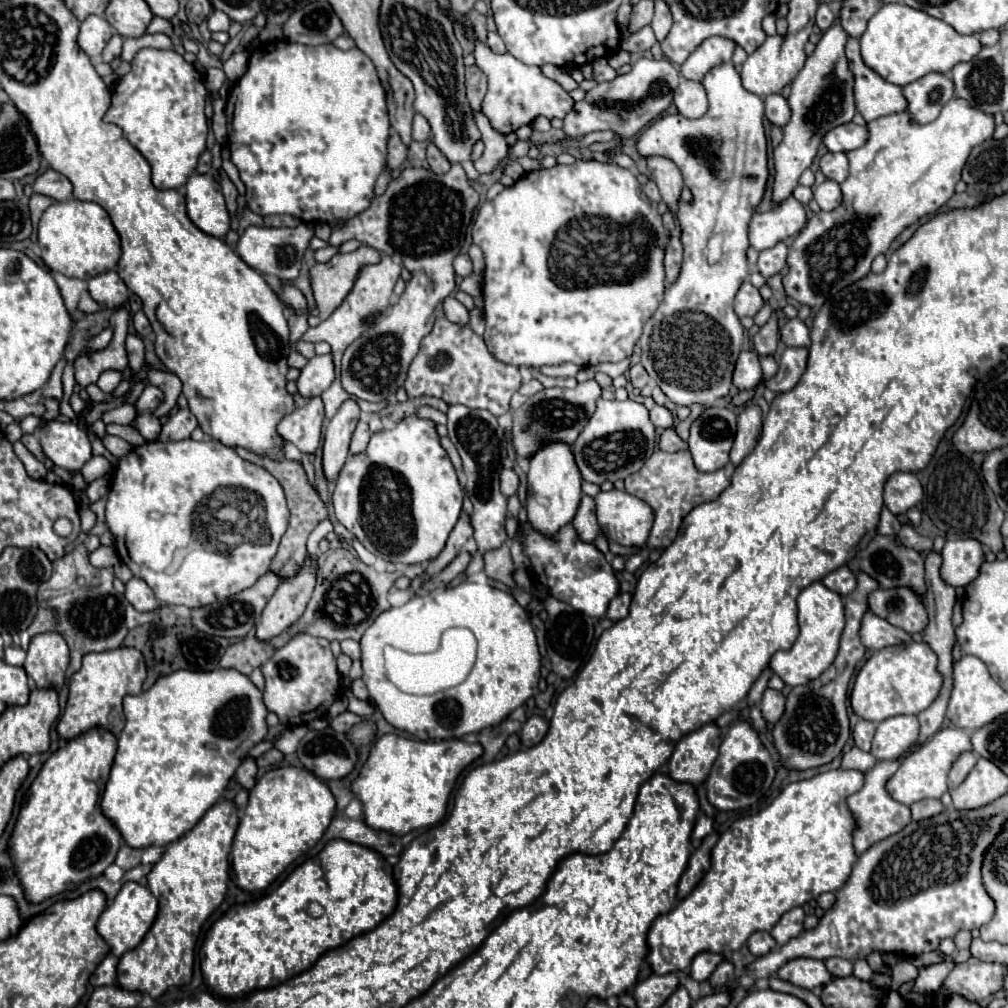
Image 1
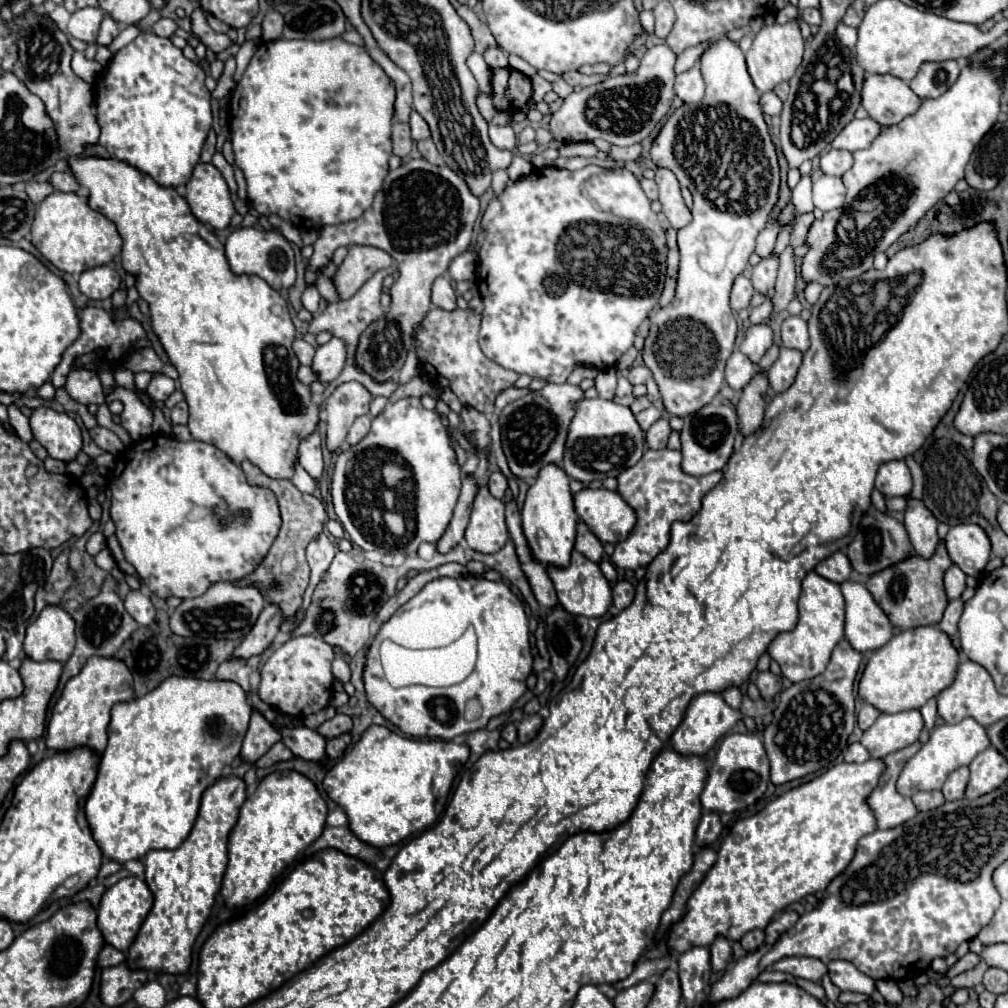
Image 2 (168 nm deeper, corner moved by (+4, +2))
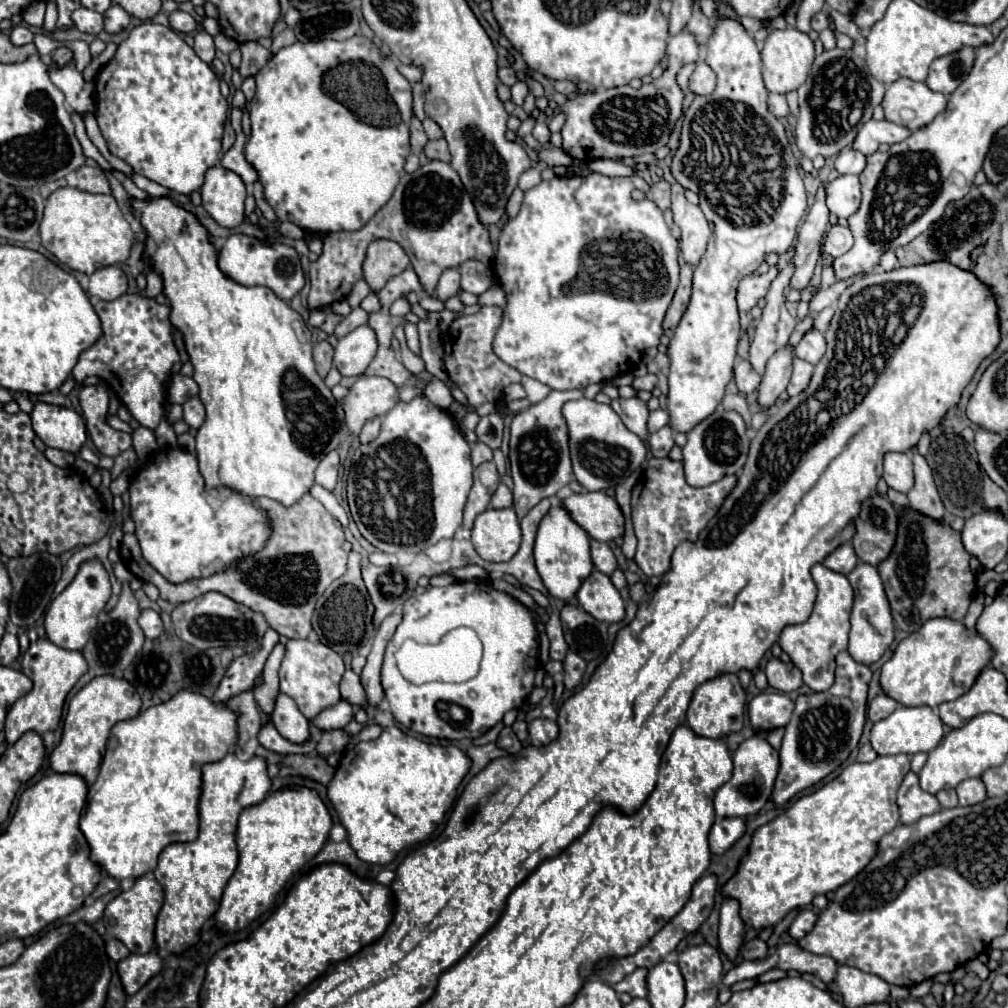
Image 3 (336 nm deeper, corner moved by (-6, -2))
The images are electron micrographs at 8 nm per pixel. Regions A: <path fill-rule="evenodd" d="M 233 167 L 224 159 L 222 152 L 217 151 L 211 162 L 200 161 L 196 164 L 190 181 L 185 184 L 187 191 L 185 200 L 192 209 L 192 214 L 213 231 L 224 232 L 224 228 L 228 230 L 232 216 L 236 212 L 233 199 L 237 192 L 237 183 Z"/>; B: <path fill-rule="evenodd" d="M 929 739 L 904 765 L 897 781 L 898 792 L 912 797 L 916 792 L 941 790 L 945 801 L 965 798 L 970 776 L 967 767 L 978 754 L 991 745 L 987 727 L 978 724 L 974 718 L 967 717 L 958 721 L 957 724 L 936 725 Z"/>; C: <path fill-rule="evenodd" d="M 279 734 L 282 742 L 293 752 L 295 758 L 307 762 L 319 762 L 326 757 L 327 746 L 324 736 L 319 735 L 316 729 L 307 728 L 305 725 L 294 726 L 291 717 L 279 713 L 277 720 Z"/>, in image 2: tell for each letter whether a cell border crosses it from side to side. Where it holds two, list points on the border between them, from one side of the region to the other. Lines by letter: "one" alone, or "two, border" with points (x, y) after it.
A: two, border (210, 163), (219, 171), (233, 196)
B: two, border (966, 767), (962, 765), (955, 769), (945, 779), (941, 789)
C: one

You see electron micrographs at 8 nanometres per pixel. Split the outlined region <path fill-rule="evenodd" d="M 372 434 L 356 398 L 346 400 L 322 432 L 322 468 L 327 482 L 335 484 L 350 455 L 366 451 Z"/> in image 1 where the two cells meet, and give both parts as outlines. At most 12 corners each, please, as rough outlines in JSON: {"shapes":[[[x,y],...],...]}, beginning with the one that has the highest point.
{"shapes":[[[351,397],[324,426],[322,468],[338,479],[362,417]],[[362,417],[352,433],[350,455],[366,451],[372,432]]]}

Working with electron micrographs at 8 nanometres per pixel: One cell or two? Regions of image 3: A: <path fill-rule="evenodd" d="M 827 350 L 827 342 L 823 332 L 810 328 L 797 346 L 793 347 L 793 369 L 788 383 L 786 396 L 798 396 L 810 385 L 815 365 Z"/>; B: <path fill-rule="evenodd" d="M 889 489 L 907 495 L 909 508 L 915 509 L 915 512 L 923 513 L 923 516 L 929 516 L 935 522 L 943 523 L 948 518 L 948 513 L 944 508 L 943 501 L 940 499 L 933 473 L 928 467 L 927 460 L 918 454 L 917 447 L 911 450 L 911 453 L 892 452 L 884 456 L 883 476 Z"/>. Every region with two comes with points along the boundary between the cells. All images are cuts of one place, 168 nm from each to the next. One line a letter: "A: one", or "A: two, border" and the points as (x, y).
A: two, border (793, 355), (806, 359), (814, 365)
B: two, border (911, 453), (914, 482), (907, 494)

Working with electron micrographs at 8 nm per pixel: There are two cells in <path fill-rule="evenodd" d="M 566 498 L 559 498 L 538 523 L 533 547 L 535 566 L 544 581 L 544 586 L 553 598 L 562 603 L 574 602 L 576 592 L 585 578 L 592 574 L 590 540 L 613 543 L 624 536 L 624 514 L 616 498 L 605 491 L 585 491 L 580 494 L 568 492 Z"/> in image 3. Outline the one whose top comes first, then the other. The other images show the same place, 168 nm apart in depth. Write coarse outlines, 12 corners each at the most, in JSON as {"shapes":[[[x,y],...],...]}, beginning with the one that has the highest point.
{"shapes":[[[605,491],[559,498],[590,539],[624,536],[624,514]],[[560,501],[538,523],[535,566],[574,602],[593,572],[589,534]]]}

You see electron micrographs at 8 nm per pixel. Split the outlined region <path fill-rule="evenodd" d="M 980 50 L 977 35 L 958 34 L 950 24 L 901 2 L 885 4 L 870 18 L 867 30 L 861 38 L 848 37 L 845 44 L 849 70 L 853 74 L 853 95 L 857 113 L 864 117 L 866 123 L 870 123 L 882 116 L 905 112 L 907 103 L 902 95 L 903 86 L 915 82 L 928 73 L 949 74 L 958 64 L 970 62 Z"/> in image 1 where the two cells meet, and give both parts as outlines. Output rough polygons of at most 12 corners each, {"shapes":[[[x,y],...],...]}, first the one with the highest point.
{"shapes":[[[901,2],[859,38],[861,58],[901,87],[949,74],[977,35]],[[859,38],[845,54],[856,110],[866,123],[906,111],[902,87],[862,61]]]}

